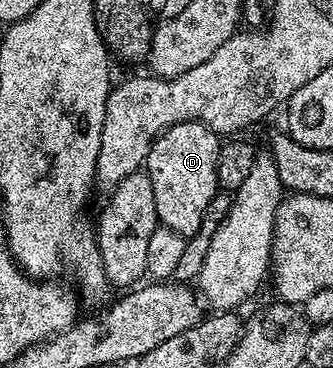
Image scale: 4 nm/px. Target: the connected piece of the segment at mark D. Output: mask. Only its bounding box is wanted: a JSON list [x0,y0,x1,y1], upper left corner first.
[145,121,221,237]

